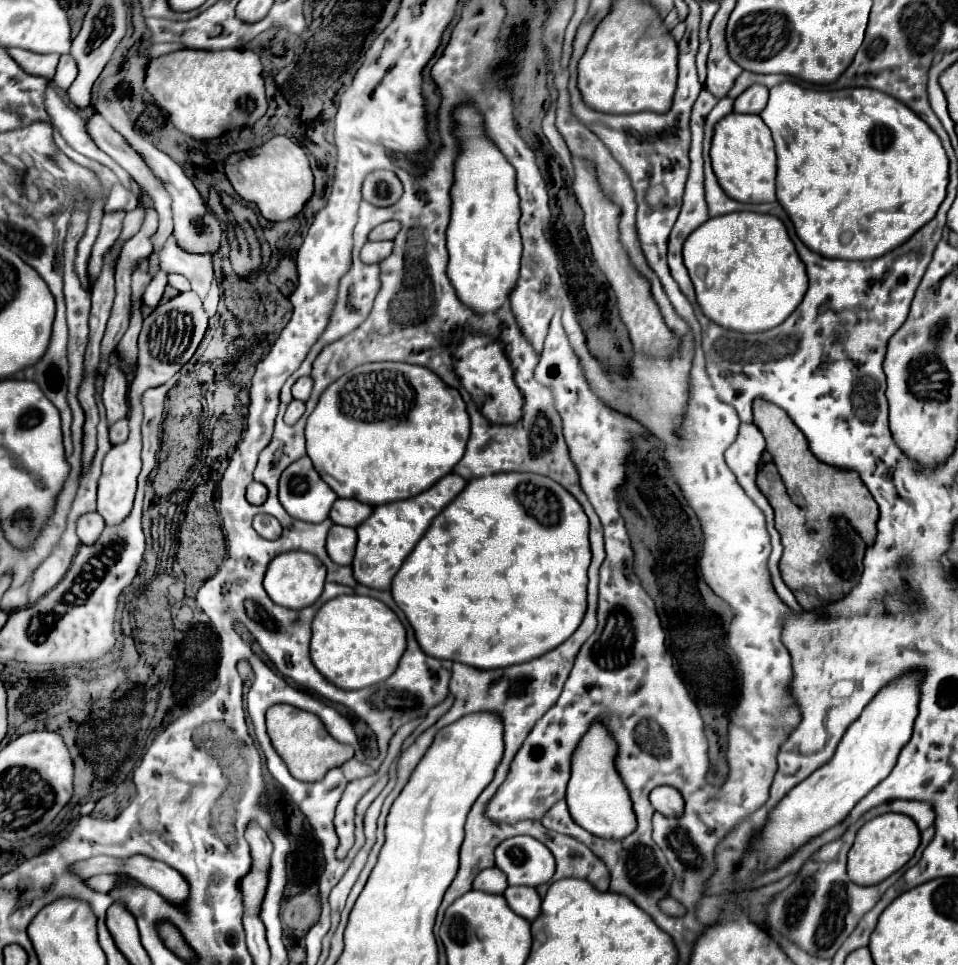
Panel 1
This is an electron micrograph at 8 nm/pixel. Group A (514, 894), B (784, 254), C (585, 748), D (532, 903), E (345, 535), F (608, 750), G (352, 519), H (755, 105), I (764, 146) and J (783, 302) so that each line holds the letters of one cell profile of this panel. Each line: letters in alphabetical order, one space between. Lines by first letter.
A D
B J
C F
E
G
H
I

